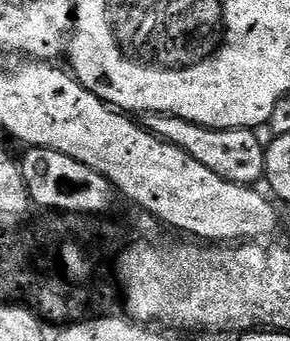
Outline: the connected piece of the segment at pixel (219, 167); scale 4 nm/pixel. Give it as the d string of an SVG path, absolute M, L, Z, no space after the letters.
M152 113L146 118L145 127L153 136L161 138L169 145L185 150L193 159L197 159L209 171L221 175L221 179L238 185L258 186L264 180L265 155L264 142L259 142L259 133L253 129L207 129L203 125L194 125L180 117L170 117L167 113Z

